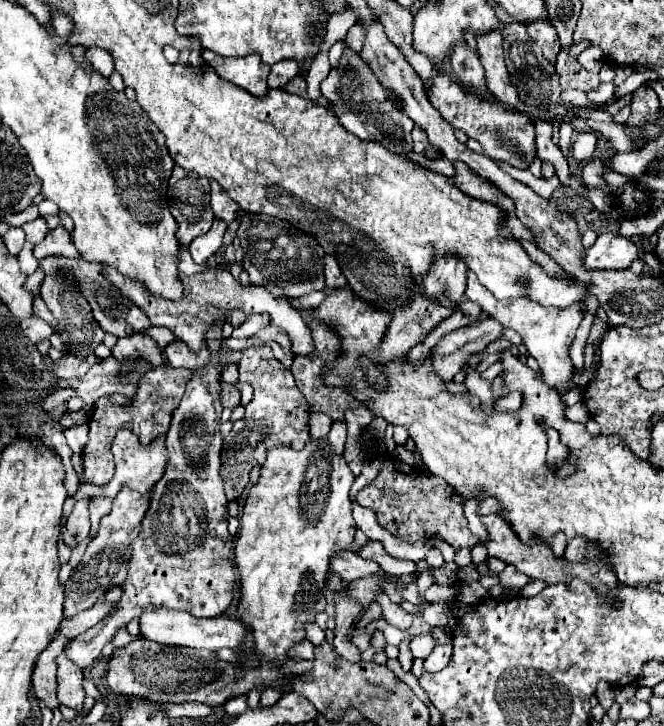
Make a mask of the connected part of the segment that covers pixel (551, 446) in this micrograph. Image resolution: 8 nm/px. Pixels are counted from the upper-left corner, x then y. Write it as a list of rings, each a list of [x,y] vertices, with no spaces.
[[[546,429],[546,435],[548,435],[548,461],[550,465],[558,467],[566,461],[566,455],[568,455],[568,449],[560,443],[560,435],[558,431],[554,429]]]

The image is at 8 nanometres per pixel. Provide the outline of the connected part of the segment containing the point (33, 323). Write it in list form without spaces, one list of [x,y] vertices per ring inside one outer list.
[[[38,317],[22,319],[22,321],[20,321],[20,327],[22,327],[22,331],[26,333],[26,337],[28,337],[32,343],[38,343],[40,339],[50,339],[50,335],[54,333],[52,327],[50,327],[46,321],[38,319]]]

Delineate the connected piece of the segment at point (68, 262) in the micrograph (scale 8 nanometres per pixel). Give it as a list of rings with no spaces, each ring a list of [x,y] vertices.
[[[46,257],[40,261],[40,265],[44,267],[44,273],[50,275],[50,273],[56,273],[56,269],[62,269],[62,271],[70,271],[78,285],[84,287],[84,293],[88,295],[88,303],[92,307],[92,313],[94,313],[94,319],[98,321],[98,325],[102,327],[104,333],[112,333],[116,337],[128,337],[128,335],[134,335],[134,333],[144,333],[152,323],[150,319],[146,319],[144,311],[138,309],[134,303],[130,303],[128,299],[124,299],[120,295],[120,291],[102,275],[102,267],[98,263],[90,263],[90,261],[84,261],[84,259],[66,259],[66,257]]]

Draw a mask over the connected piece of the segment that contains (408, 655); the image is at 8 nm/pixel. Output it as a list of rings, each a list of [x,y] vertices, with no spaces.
[[[404,639],[404,641],[398,645],[398,649],[400,649],[398,661],[400,661],[400,665],[402,665],[404,671],[410,671],[412,663],[414,663],[414,657],[412,657],[412,651],[410,651],[410,641],[412,641],[412,639]]]

